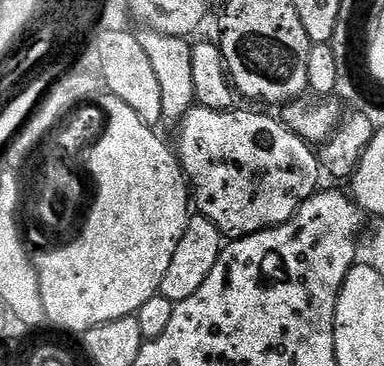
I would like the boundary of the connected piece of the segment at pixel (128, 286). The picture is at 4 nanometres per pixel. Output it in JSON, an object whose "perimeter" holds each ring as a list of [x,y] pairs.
{"perimeter":[[[118,100],[107,106],[109,132],[101,140],[101,160],[93,160],[93,172],[97,172],[97,184],[101,184],[101,196],[97,196],[97,208],[93,216],[86,216],[89,228],[81,236],[81,244],[57,252],[57,256],[44,256],[42,261],[42,291],[45,292],[46,321],[65,332],[83,334],[100,324],[118,320],[137,313],[147,298],[161,291],[163,274],[175,256],[175,246],[183,238],[191,215],[191,189],[185,172],[177,160],[176,151],[156,136],[154,129]]]}

